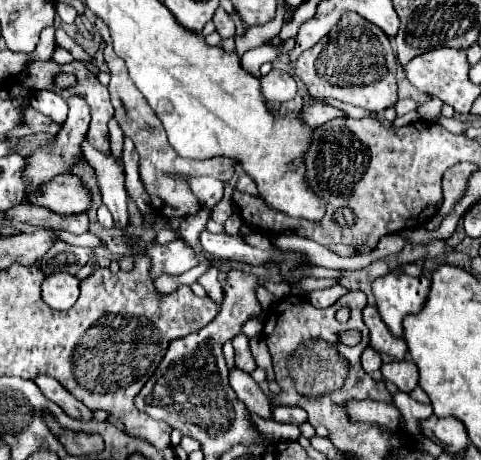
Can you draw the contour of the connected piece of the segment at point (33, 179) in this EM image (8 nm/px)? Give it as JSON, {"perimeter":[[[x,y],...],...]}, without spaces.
{"perimeter":[[[69,96],[67,104],[69,104],[69,116],[63,122],[63,128],[61,128],[61,134],[57,136],[57,140],[49,142],[45,146],[39,146],[35,150],[35,154],[29,158],[29,166],[25,170],[27,192],[31,192],[37,184],[49,182],[57,174],[65,174],[69,170],[69,166],[79,158],[79,142],[85,138],[85,134],[89,130],[89,120],[91,120],[89,106],[87,106],[87,102],[81,96]]]}

